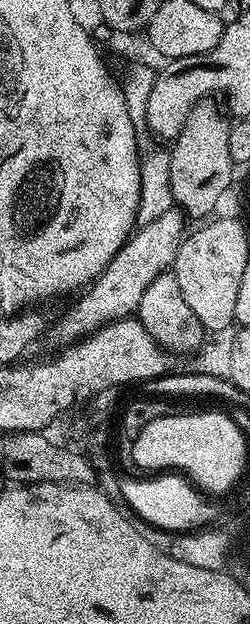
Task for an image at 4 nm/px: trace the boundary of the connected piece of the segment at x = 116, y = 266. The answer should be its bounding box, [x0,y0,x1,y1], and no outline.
[50,209,186,345]

